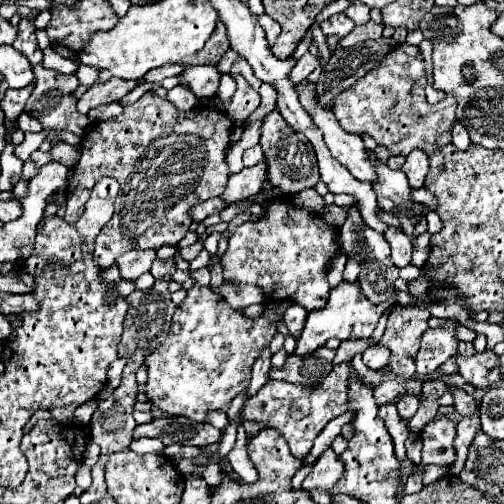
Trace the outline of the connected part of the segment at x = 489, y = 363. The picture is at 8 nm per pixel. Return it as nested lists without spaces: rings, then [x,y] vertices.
[[[485,350],[469,358],[463,358],[461,354],[457,354],[455,358],[459,364],[459,374],[475,388],[489,388],[503,380],[501,368],[493,350]]]

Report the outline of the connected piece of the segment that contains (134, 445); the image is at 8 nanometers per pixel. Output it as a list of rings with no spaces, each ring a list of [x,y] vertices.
[[[139,438],[139,440],[133,440],[129,448],[139,454],[151,454],[151,452],[163,452],[165,444],[159,438]]]

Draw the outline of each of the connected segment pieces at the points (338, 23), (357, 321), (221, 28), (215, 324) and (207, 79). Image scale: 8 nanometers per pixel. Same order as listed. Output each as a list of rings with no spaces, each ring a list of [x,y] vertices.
[[[335,14],[335,16],[321,22],[321,30],[323,30],[325,36],[335,34],[335,36],[341,38],[341,36],[345,36],[345,34],[349,34],[353,30],[353,20],[347,18],[345,14]]]
[[[341,282],[337,284],[335,288],[331,288],[331,296],[329,296],[329,302],[325,308],[321,310],[313,310],[309,316],[307,316],[307,322],[305,322],[305,328],[301,332],[301,338],[297,340],[297,348],[295,348],[295,354],[297,356],[305,356],[305,354],[311,354],[313,350],[325,346],[325,342],[329,338],[339,338],[339,340],[357,340],[357,338],[371,338],[381,314],[383,314],[385,306],[375,306],[371,304],[363,292],[361,292],[361,286],[359,282]]]
[[[219,22],[217,24],[217,28],[215,28],[215,32],[211,34],[211,38],[209,38],[209,42],[205,42],[205,46],[201,48],[197,54],[199,56],[203,56],[203,60],[207,60],[207,64],[217,64],[219,60],[221,60],[221,56],[229,50],[229,38],[227,38],[227,28],[225,28],[225,24],[223,22]]]
[[[193,284],[187,290],[185,300],[179,304],[177,312],[173,314],[167,338],[157,346],[153,354],[145,358],[145,366],[147,366],[145,394],[149,396],[149,402],[153,402],[165,414],[185,416],[193,422],[207,422],[209,412],[227,410],[231,400],[237,394],[245,392],[251,380],[253,362],[261,356],[261,350],[269,346],[275,334],[277,334],[277,324],[271,318],[259,316],[251,320],[243,314],[243,310],[233,310],[209,286]]]
[[[187,66],[181,78],[189,82],[191,92],[197,98],[213,98],[217,94],[221,72],[217,66]]]

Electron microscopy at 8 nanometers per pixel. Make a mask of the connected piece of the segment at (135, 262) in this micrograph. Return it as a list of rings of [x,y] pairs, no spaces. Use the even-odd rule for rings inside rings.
[[[131,250],[121,254],[121,258],[117,258],[117,266],[121,272],[123,280],[137,280],[143,272],[151,270],[151,264],[155,260],[155,250]]]

